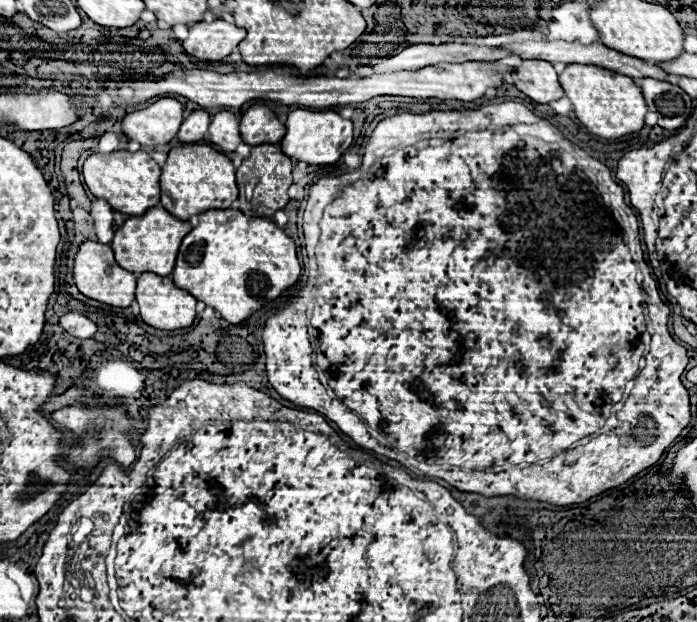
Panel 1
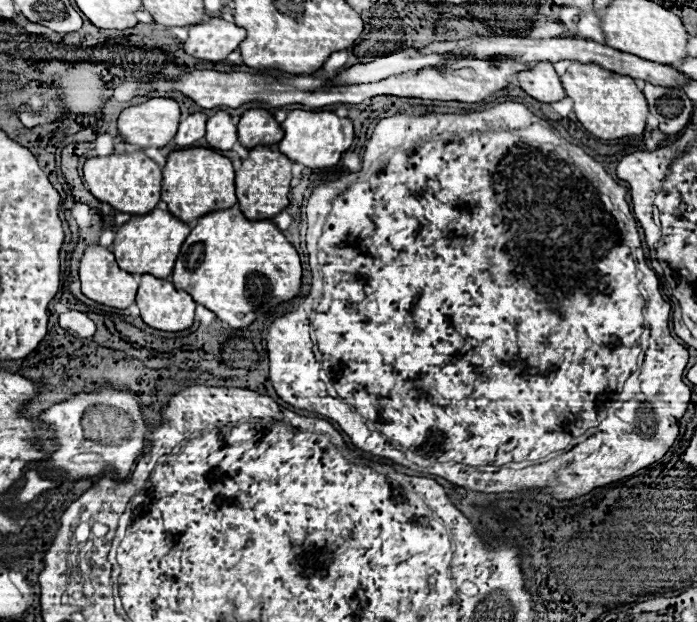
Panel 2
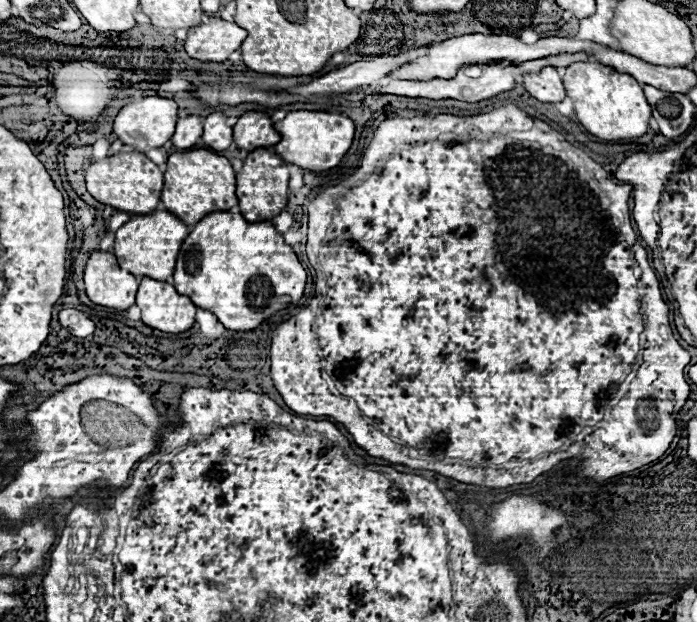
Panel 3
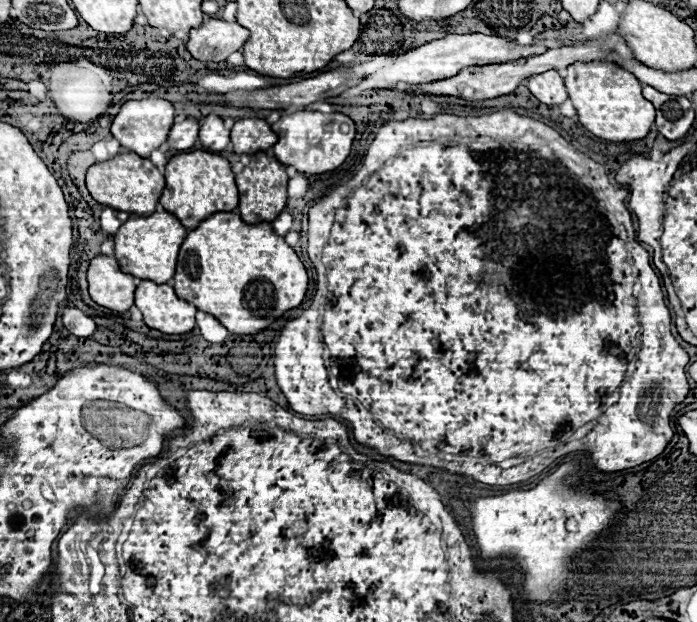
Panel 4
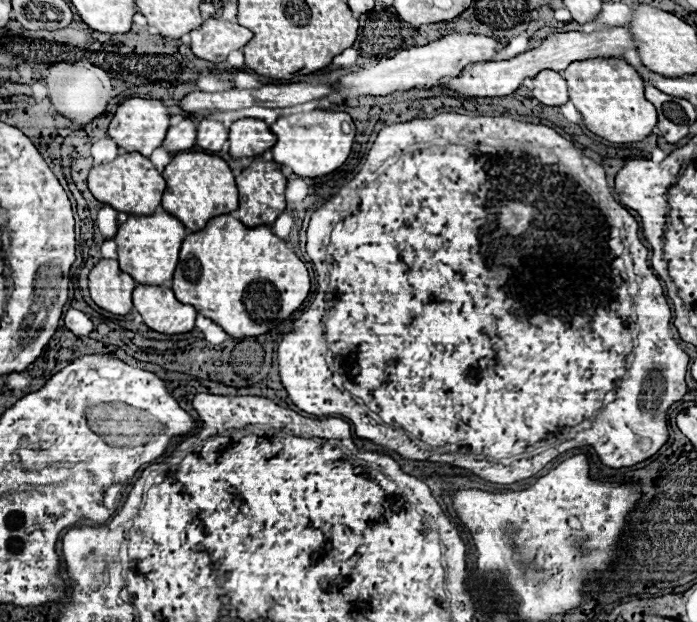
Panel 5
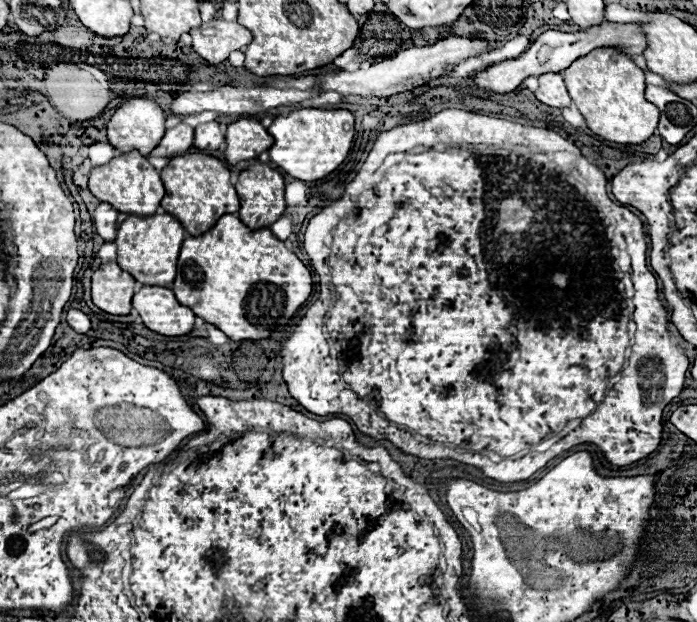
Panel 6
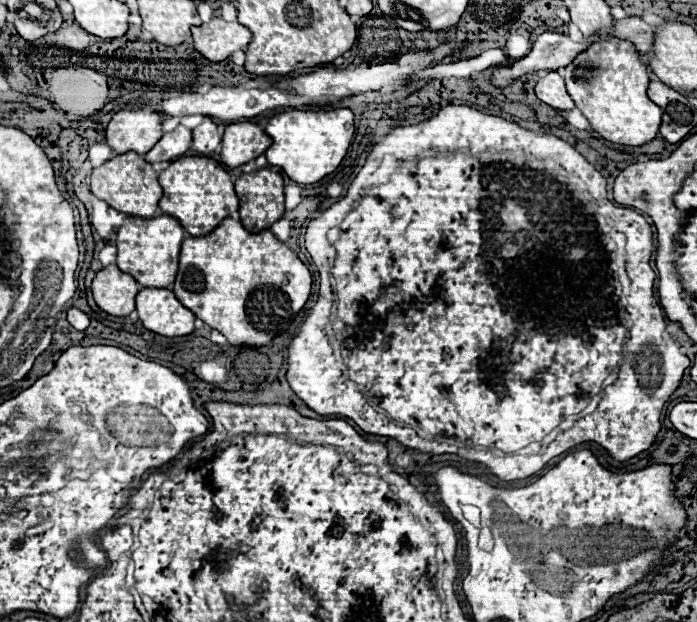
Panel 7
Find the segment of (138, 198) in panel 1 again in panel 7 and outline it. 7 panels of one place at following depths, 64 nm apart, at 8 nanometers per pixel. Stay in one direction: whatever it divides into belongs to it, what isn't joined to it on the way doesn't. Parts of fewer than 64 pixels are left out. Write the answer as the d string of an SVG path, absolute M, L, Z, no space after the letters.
M126 152L122 156L116 156L102 166L94 168L90 188L96 198L108 202L114 210L124 212L128 216L142 216L152 218L158 210L158 202L162 198L162 188L158 184L158 174L152 170L152 166L138 154Z

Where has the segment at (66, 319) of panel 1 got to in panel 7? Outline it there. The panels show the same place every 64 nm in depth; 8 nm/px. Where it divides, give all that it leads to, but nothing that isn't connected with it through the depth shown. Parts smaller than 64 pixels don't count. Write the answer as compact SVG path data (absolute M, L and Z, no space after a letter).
M70 308L68 310L68 322L76 328L76 330L86 330L88 328L88 324L90 324L90 320L88 320L88 314L84 314L82 310L78 310L78 308Z

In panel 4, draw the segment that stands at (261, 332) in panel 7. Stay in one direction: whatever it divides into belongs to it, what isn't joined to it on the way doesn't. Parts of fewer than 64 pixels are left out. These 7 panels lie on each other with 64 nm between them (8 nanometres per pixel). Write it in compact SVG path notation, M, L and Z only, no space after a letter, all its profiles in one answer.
M216 212L182 242L174 274L174 290L178 298L214 316L230 334L258 334L284 312L302 304L308 290L308 274L296 252L284 242L282 236L274 234L270 224L246 226L246 222L242 222L234 212Z

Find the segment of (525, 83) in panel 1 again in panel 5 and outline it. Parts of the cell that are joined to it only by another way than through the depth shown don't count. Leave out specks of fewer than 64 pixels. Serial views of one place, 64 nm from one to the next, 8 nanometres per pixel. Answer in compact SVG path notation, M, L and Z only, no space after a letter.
M542 70L534 78L534 86L534 96L546 106L564 106L570 100L566 80L558 72Z

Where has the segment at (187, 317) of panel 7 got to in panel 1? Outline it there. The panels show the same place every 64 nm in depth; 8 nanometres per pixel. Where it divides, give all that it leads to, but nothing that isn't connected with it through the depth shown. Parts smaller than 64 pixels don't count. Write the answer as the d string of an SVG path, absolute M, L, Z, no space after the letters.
M144 272L138 278L138 286L136 286L136 302L140 304L140 316L142 320L158 330L178 330L178 328L186 328L194 322L196 318L196 298L192 294L188 294L186 290L180 290L174 286L174 282L170 278L162 278L156 276L152 272Z

